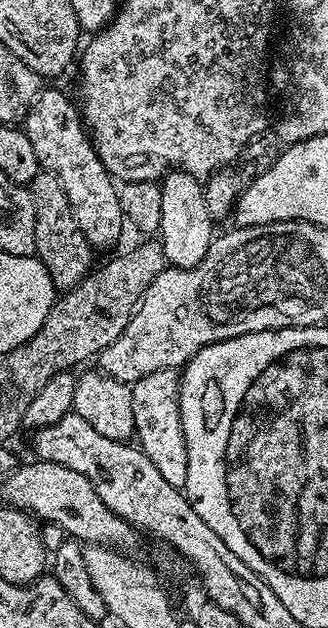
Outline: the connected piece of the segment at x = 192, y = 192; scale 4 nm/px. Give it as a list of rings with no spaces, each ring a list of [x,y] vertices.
[[[169,170],[159,183],[162,192],[162,224],[158,241],[164,248],[165,263],[189,270],[204,259],[214,237],[214,219],[210,212],[206,212],[204,187],[201,179],[181,170]]]

